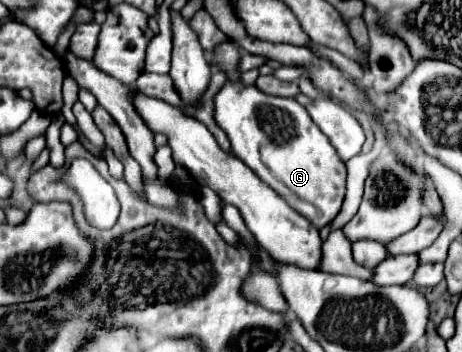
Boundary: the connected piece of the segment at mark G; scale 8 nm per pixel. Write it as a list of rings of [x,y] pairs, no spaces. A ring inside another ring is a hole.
[[[226,39],[224,43],[218,43],[210,57],[210,67],[222,71],[228,79],[214,97],[216,123],[228,135],[232,143],[232,153],[252,171],[256,171],[256,175],[260,175],[260,179],[264,179],[264,183],[268,183],[292,209],[296,209],[300,215],[310,219],[316,229],[322,229],[338,215],[342,207],[342,199],[346,193],[346,167],[342,159],[338,157],[336,149],[330,145],[328,137],[314,125],[308,111],[300,103],[296,103],[296,99],[264,95],[256,85],[242,83],[238,65],[240,65],[240,47],[236,45],[236,41]]]

